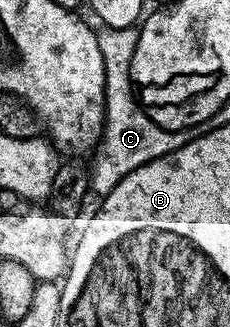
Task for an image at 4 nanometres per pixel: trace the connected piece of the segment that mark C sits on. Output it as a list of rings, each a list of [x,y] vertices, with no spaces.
[[[136,26],[111,27],[102,30],[97,37],[105,66],[105,129],[95,151],[97,160],[91,166],[91,187],[101,197],[109,195],[111,189],[127,177],[127,173],[135,173],[135,169],[179,149],[187,142],[185,131],[168,131],[155,125],[137,102],[133,79],[129,75],[129,66],[135,57],[137,32]]]

